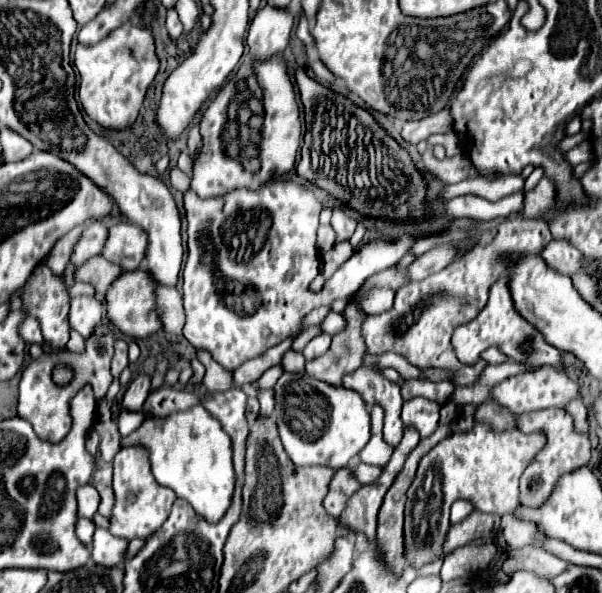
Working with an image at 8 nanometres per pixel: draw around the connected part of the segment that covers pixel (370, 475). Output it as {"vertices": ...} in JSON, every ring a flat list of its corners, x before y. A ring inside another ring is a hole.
{"vertices":[[360,462,353,468,353,474,356,474,356,478,358,478,362,484,366,484,366,482,374,482,374,480,380,476,382,470,382,467,371,466]]}

